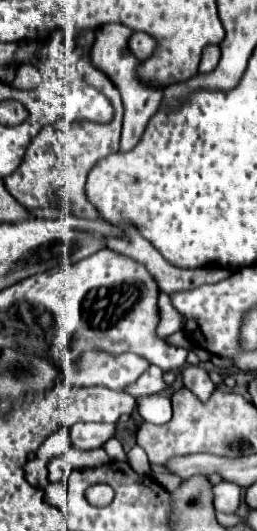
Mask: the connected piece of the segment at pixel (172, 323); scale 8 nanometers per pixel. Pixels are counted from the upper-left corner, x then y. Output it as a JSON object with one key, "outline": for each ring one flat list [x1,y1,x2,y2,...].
{"outline":[[159,293,159,311,161,311,161,321,157,325,157,335,159,337,167,337,175,331,179,331,185,323,185,319,173,309,171,301,169,301,169,295,167,293]]}

